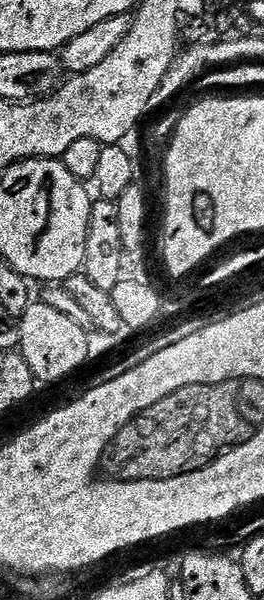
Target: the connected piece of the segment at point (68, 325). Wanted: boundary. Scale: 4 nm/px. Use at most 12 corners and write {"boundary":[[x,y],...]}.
{"boundary":[[42,300],[18,320],[33,379],[60,382],[88,358],[89,331]]}

